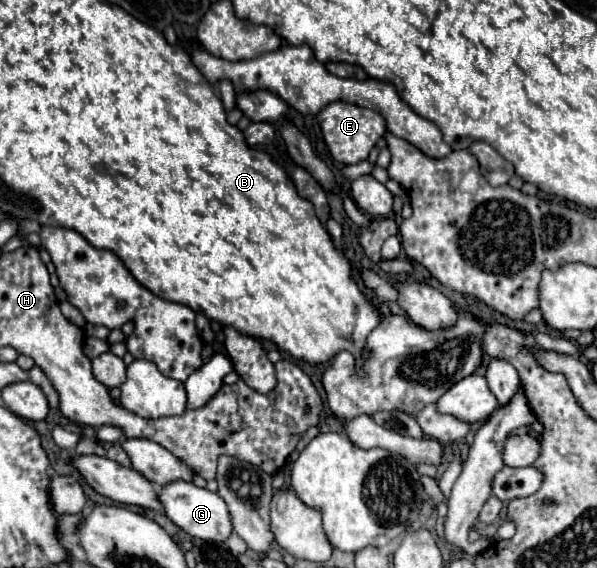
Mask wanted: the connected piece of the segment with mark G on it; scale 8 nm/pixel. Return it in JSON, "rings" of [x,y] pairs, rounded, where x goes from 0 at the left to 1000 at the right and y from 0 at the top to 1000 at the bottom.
{"rings":[[[300,845],[300,849],[286,849],[286,852],[273,856],[266,866],[266,880],[273,887],[273,901],[296,926],[303,926],[313,940],[320,940],[327,947],[337,947],[343,954],[377,954],[390,937],[377,880],[367,870],[350,866],[347,859],[333,859],[323,849]]]}

